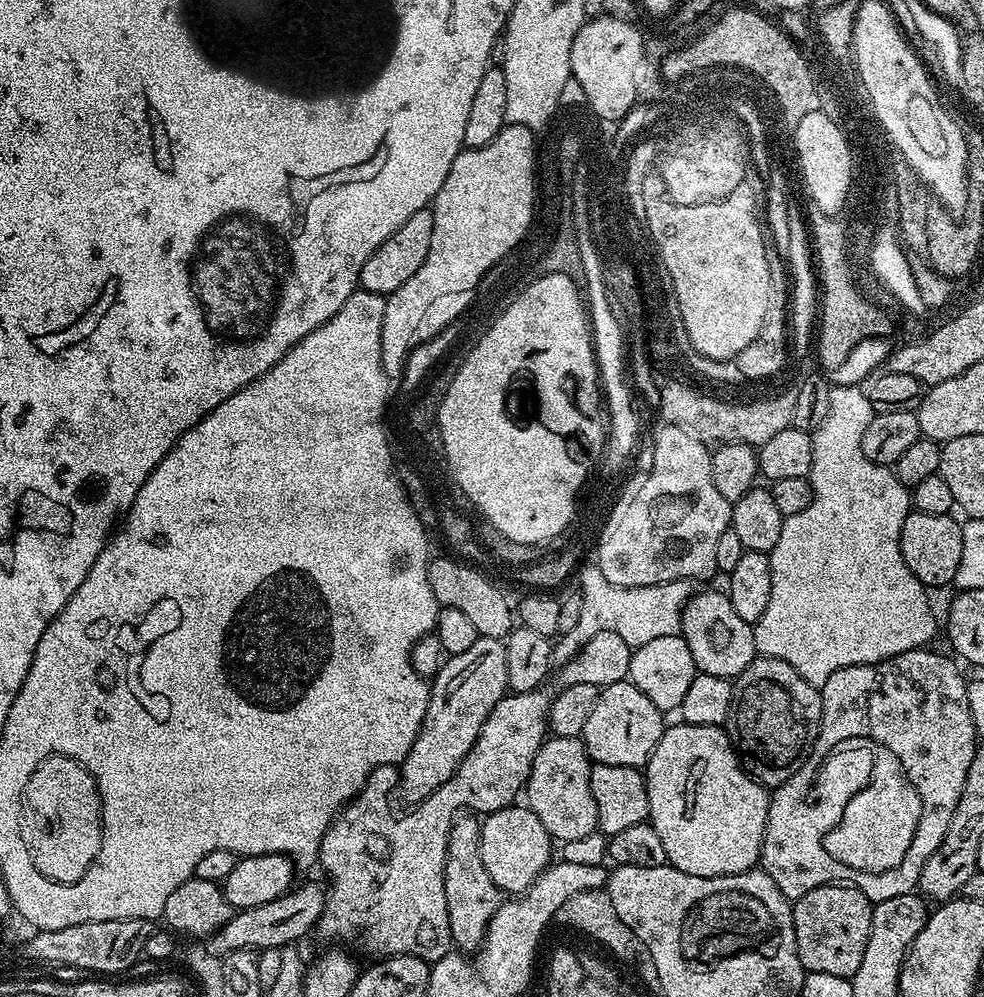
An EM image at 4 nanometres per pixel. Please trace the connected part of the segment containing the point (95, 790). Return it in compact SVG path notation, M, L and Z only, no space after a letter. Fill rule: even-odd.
M47 756L38 766L38 770L34 770L34 774L30 774L28 779L24 781L24 788L20 788L21 816L20 821L16 824L20 827L20 839L24 843L24 850L31 857L30 862L38 870L42 870L42 874L46 874L48 884L60 884L60 888L76 888L86 879L88 872L96 865L105 846L106 809L104 809L103 791L99 785L99 779L92 773L92 768L83 767L77 760L72 760L69 756Z

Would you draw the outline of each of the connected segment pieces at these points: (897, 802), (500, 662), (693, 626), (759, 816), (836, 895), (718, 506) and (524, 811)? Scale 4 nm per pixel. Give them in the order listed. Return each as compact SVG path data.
M876 749L872 776L864 789L848 800L838 826L824 839L828 854L850 866L877 872L896 866L913 841L921 816L921 799L902 769L902 762L890 750Z
M479 636L470 650L448 656L431 677L424 721L406 758L398 765L399 795L412 800L408 802L419 802L452 779L474 746L482 730L482 722L486 722L490 710L498 706L508 691L503 639Z
M697 591L688 599L680 616L680 635L684 637L686 646L690 646L697 673L735 678L748 665L750 625L734 614L732 603L723 591Z
M669 723L646 765L648 820L658 830L662 847L672 867L698 878L753 871L760 864L760 847L768 817L769 793L759 780L753 780L732 746L732 738L720 726Z
M823 884L797 898L792 904L792 917L798 958L805 973L851 978L862 962L862 954L866 954L873 907L873 901L851 884Z
M668 424L657 434L656 444L651 445L651 450L653 465L650 470L639 477L641 480L637 484L623 486L615 497L594 544L594 563L600 567L602 574L606 574L608 581L614 582L614 586L627 588L654 586L675 580L699 582L707 576L715 577L714 553L718 538L722 538L731 525L733 501L722 498L722 490L714 486L709 445L686 434L686 430Z
M509 806L487 813L480 825L482 863L486 865L486 874L490 874L494 886L498 886L504 894L524 892L553 859L554 841L546 826L538 822L538 814L534 814L527 806L516 807Z

